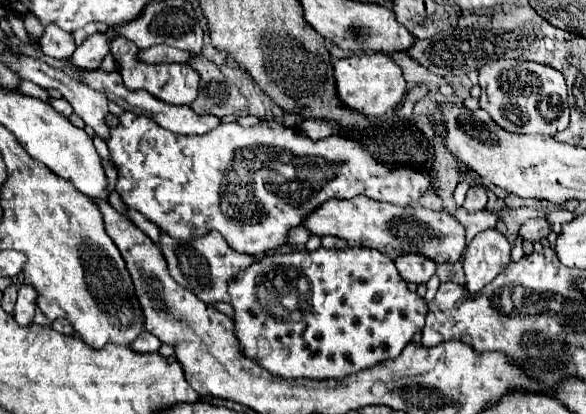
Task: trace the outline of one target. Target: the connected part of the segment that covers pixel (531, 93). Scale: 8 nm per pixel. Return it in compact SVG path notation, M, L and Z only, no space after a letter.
M497 60L479 70L479 86L487 98L481 98L481 108L507 132L513 134L557 134L569 126L567 86L563 74L521 60Z

